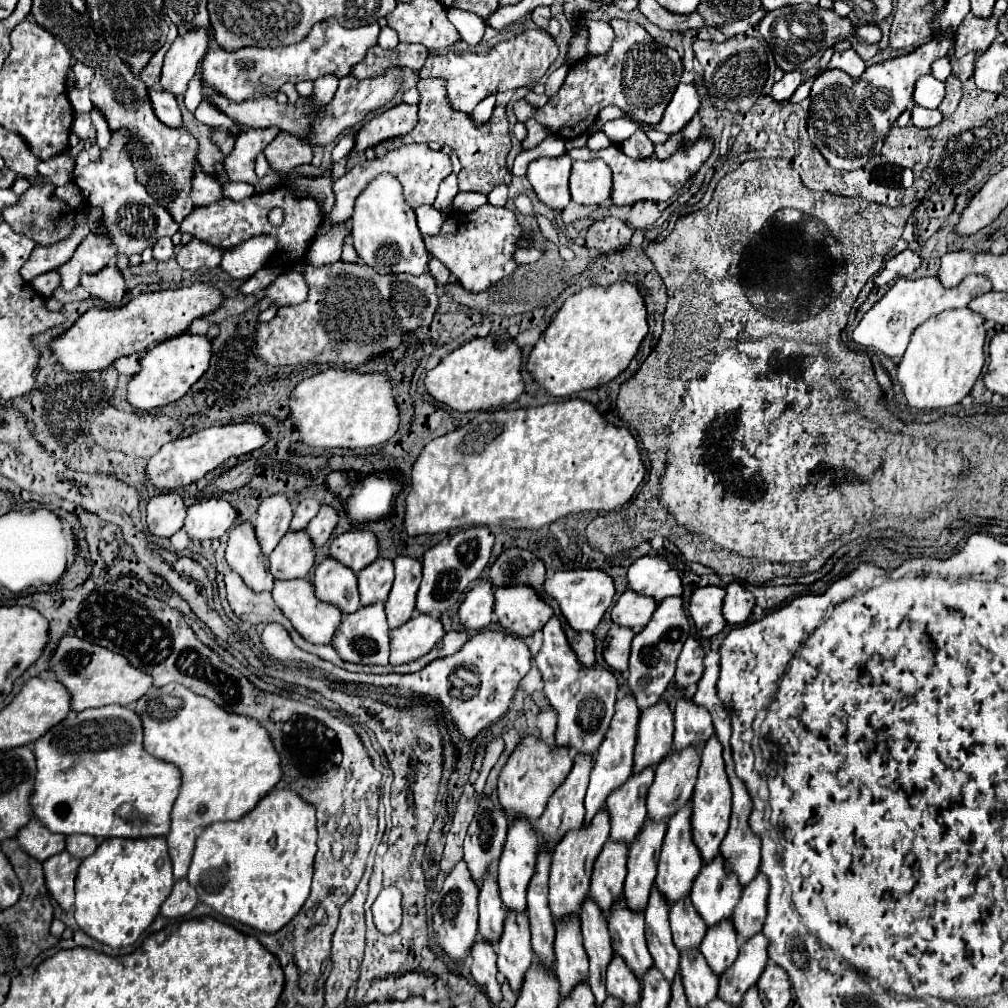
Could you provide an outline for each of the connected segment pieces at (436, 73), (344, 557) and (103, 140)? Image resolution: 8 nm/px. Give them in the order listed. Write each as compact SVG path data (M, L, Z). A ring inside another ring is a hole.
M526 29L514 39L502 41L478 55L472 51L464 53L446 53L446 55L428 55L420 77L440 77L446 81L446 97L454 111L472 113L472 109L488 95L528 87L534 81L542 79L548 67L558 57L558 45L554 37L544 29Z
M366 529L348 531L332 541L330 555L354 569L354 573L360 573L378 559L378 539L372 531Z
M94 106L92 107L89 115L92 120L92 125L96 130L96 144L100 149L105 149L109 145L111 139L111 132L108 124L102 113Z

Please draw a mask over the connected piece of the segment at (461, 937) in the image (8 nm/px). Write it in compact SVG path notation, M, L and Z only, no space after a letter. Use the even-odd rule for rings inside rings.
M458 861L458 865L454 865L452 873L446 877L442 891L438 893L438 899L432 905L434 939L454 963L462 961L470 953L470 947L476 939L476 933L478 933L478 891L480 891L480 887L474 885L474 879L470 877L466 863Z

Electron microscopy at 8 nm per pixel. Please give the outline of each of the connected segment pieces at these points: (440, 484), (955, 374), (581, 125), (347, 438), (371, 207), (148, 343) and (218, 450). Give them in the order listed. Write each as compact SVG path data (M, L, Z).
M564 399L564 401L552 401L540 407L528 407L528 409L498 409L498 411L482 411L478 413L470 423L466 423L460 429L454 429L448 435L442 435L434 441L430 441L418 461L412 467L412 491L406 497L406 531L408 535L426 535L426 533L442 533L448 529L468 529L468 527L476 527L476 525L496 525L502 523L504 519L510 521L518 521L512 523L514 527L526 527L526 529L538 529L542 525L554 523L560 517L566 517L570 513L580 513L580 511L612 511L618 509L622 505L626 505L634 491L638 489L638 485L642 483L646 475L646 467L640 455L640 447L638 441L634 437L632 431L628 431L626 427L616 427L612 423L608 423L604 419L604 415L596 409L596 405L592 405L590 401L584 399Z
M968 307L942 311L924 321L910 339L910 345L898 365L898 381L902 383L906 401L916 409L938 409L960 403L984 367L984 317Z
M612 19L610 25L616 31L612 49L606 55L586 55L574 63L562 89L550 97L544 107L534 109L524 99L520 99L514 105L518 121L524 123L526 119L534 117L550 133L562 139L574 139L586 133L588 127L596 121L598 113L608 105L616 105L648 125L656 125L656 121L662 119L662 113L670 103L684 71L678 51L666 45L658 45L638 23Z
M326 369L316 373L298 383L292 391L290 409L300 441L312 447L366 449L388 441L400 425L392 379L378 371L360 373L358 369Z
M382 173L370 181L364 193L358 195L354 215L352 215L352 243L356 253L364 259L366 265L376 269L378 273L412 273L422 275L428 271L428 251L420 229L416 225L416 215L410 205L406 205L404 191L400 181L390 175Z
M204 281L180 289L142 293L122 307L92 307L52 343L52 351L62 367L70 373L100 371L112 365L118 357L146 351L162 339L172 339L184 333L194 319L214 313L222 301L222 291L210 281Z
M230 423L230 425L214 425L206 427L202 431L196 431L188 437L178 437L170 443L166 443L150 461L146 467L146 475L156 487L164 489L178 489L184 485L190 485L198 479L202 479L208 471L216 469L230 457L240 457L246 453L252 453L268 443L268 433L260 423Z

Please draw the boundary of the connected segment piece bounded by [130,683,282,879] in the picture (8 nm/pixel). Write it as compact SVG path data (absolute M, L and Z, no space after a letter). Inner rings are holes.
M180 683L152 687L150 693L146 693L140 701L132 703L130 707L142 717L146 751L154 757L160 757L162 761L178 765L182 771L182 791L172 809L172 829L166 835L166 841L170 847L174 877L184 879L194 851L192 849L194 831L198 827L208 827L210 823L216 821L236 821L244 817L250 809L254 809L256 803L282 779L280 757L274 749L274 743L270 741L270 733L266 733L266 729L262 729L258 721L230 713L216 705L214 701L210 701L208 697L200 697Z

